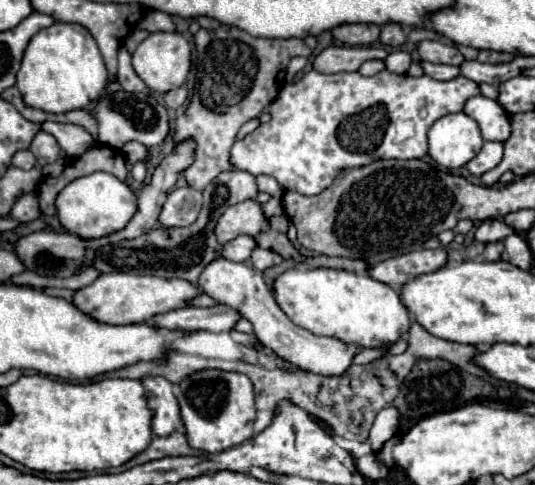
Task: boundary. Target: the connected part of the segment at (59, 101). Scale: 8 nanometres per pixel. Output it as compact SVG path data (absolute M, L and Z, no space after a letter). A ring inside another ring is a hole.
M54 22L28 42L16 86L28 106L60 114L94 102L104 90L106 82L108 72L92 34L80 24Z

